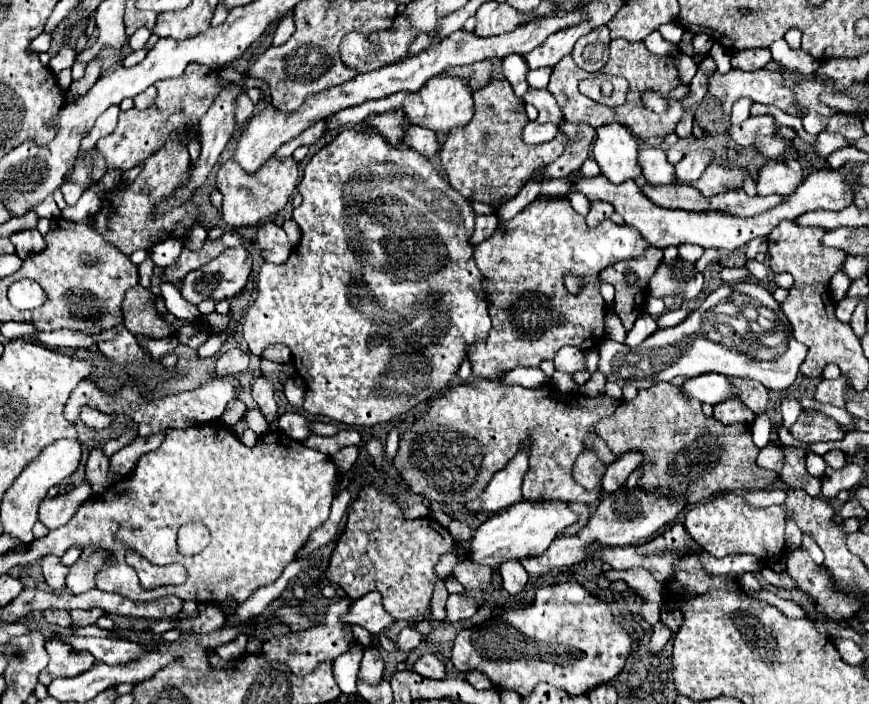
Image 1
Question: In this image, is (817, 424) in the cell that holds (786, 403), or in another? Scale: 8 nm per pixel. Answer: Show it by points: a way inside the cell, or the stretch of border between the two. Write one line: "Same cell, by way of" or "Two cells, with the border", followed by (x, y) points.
Two cells, with the border (788, 430), (793, 426), (793, 423), (797, 421), (799, 415), (805, 411)

